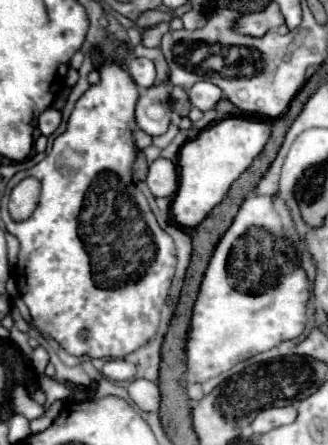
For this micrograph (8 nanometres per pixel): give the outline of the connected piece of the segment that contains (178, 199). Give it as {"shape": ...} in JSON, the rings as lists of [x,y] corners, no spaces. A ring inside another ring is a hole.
{"shape":[[[228,116],[214,125],[208,125],[200,135],[180,149],[180,185],[170,205],[172,221],[182,229],[194,229],[206,219],[206,215],[224,199],[234,179],[238,179],[254,161],[256,153],[244,153],[240,141],[266,141],[270,137],[270,126],[266,121],[252,117]]]}

